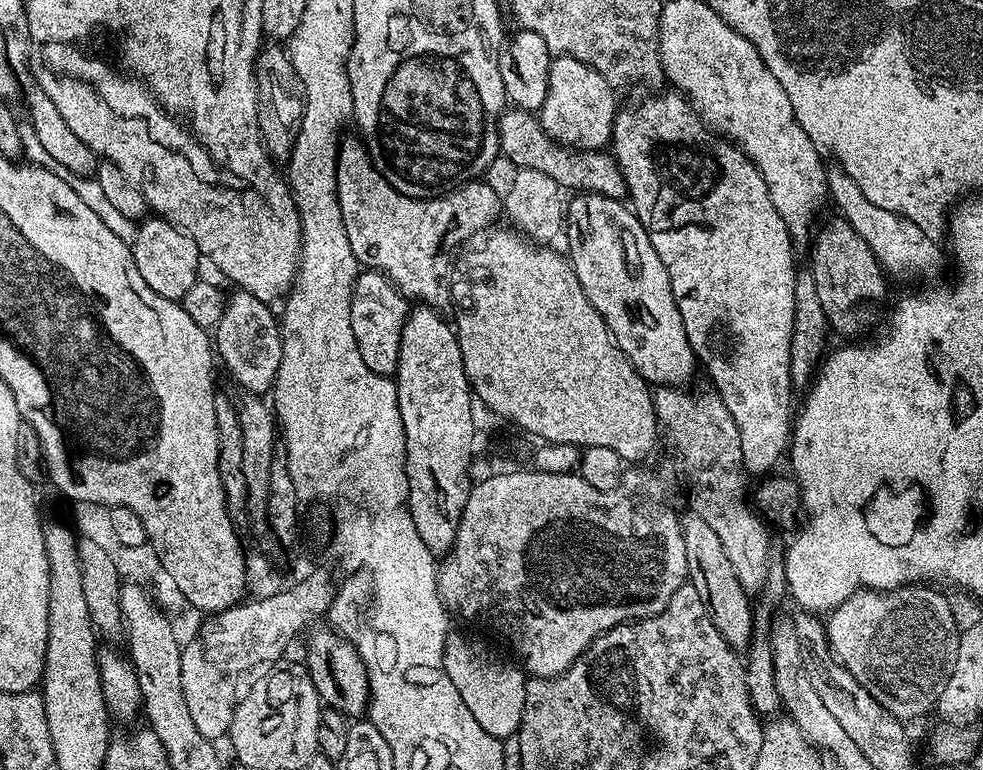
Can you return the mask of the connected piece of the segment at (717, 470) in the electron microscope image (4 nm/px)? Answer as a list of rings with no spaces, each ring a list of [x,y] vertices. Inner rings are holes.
[[[657,387],[654,392],[656,418],[663,429],[668,428],[668,438],[676,447],[676,456],[684,467],[691,511],[699,514],[714,529],[714,534],[718,534],[722,550],[726,550],[726,558],[730,558],[730,566],[734,566],[734,574],[738,574],[738,582],[754,594],[764,579],[764,557],[770,537],[764,529],[765,521],[750,503],[742,437],[738,435],[738,426],[719,393],[715,390],[688,391],[683,387]]]

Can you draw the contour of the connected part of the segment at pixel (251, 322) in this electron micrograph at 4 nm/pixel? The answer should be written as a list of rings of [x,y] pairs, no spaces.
[[[233,291],[227,297],[222,318],[214,329],[214,352],[224,363],[226,371],[233,380],[248,394],[271,393],[282,362],[282,338],[278,316],[271,312],[265,301],[254,298],[254,294]]]

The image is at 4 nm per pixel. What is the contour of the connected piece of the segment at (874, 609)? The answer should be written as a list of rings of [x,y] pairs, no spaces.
[[[909,586],[907,588],[896,588],[892,592],[874,592],[871,590],[861,590],[856,592],[846,602],[842,602],[836,607],[835,611],[830,614],[826,622],[828,642],[831,647],[831,652],[835,659],[839,661],[846,670],[853,675],[854,679],[862,684],[870,692],[874,699],[881,704],[890,714],[894,715],[903,722],[916,720],[919,716],[924,716],[936,703],[940,700],[940,695],[943,692],[949,691],[948,683],[950,682],[951,674],[954,673],[954,664],[958,657],[958,648],[960,634],[962,631],[961,625],[956,625],[956,616],[952,613],[952,604],[946,597],[932,586]]]

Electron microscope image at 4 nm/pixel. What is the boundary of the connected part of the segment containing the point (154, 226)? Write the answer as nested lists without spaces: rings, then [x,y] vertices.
[[[148,218],[137,227],[136,237],[131,242],[132,257],[138,266],[138,274],[146,278],[146,286],[162,298],[183,301],[186,290],[194,286],[201,275],[202,257],[194,238],[187,236],[181,228],[175,228],[169,220],[163,218]]]

